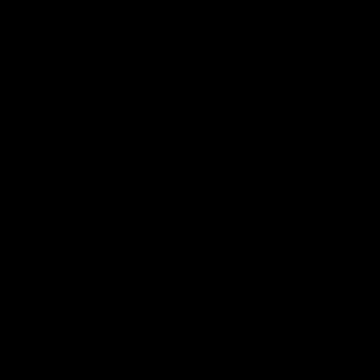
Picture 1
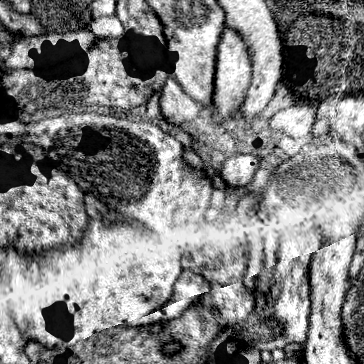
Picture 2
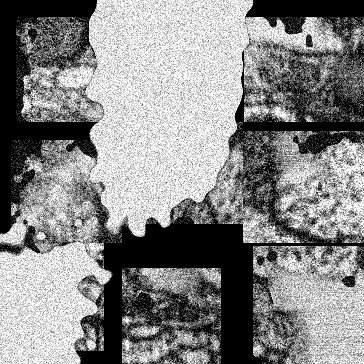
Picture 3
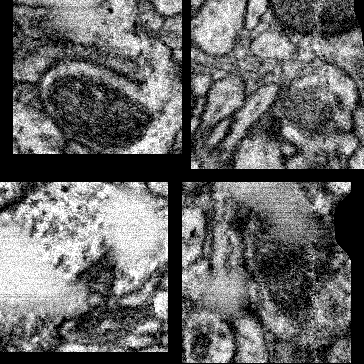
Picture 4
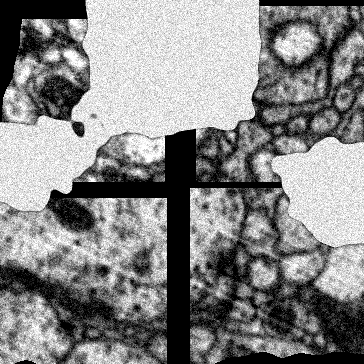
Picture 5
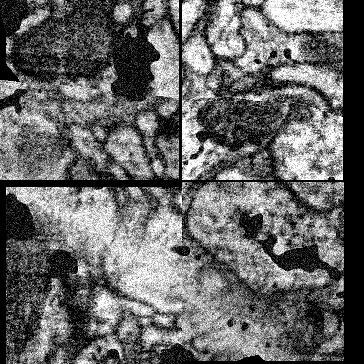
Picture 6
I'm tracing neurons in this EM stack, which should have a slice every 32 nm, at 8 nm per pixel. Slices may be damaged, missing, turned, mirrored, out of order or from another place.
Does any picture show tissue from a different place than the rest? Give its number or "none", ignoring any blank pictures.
5

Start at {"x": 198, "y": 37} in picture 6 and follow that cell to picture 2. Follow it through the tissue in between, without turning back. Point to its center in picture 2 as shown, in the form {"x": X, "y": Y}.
{"x": 176, "y": 107}

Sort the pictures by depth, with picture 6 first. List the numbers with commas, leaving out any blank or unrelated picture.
6, 4, 3, 2

